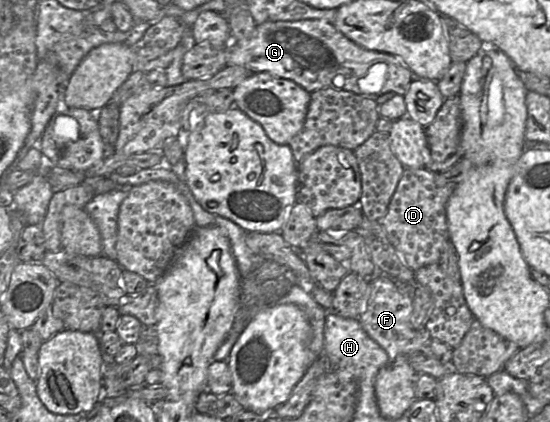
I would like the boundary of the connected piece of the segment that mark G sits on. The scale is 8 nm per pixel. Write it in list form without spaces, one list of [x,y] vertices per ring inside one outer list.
[[[316,19],[267,21],[257,25],[249,39],[230,43],[224,49],[226,50],[227,66],[241,66],[254,73],[269,73],[293,81],[309,93],[331,88],[350,91],[374,100],[387,92],[404,96],[409,85],[416,78],[397,57],[362,48],[339,32],[333,24]]]

